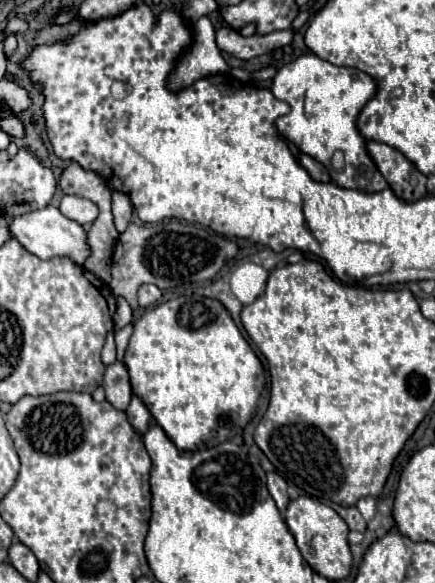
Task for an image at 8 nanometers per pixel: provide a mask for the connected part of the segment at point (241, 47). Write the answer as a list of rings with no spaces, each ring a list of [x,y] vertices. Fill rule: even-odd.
[[[221,27],[217,31],[217,47],[225,53],[231,53],[237,59],[253,59],[259,57],[267,51],[279,49],[283,45],[291,43],[291,29],[285,31],[275,31],[269,35],[251,35],[251,37],[243,37],[239,31],[231,29],[231,27]]]

